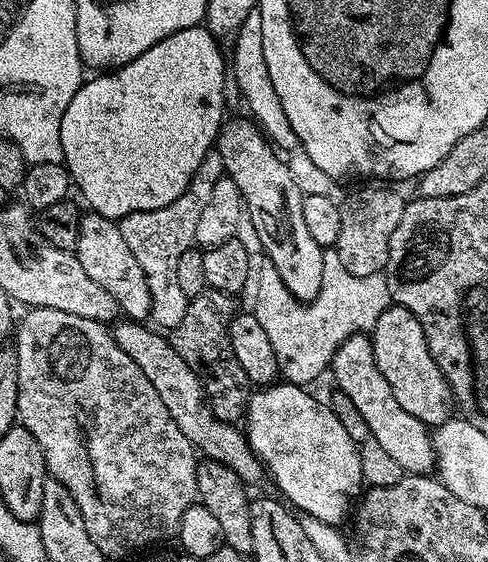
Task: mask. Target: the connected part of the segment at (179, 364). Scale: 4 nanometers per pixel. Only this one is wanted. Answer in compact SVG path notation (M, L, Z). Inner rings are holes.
M138 321L120 322L115 322L112 327L116 345L120 345L120 349L124 349L124 353L128 353L132 361L136 361L136 365L140 365L144 377L148 377L156 393L160 393L160 401L164 401L164 409L168 409L172 421L176 421L178 428L189 437L195 448L206 459L214 459L236 472L243 484L251 485L250 483L256 482L261 475L264 475L262 460L250 448L250 442L247 441L245 434L239 428L237 431L230 424L233 422L219 417L213 406L208 405L204 398L202 380L178 356L169 338L157 330L149 331L146 325Z

